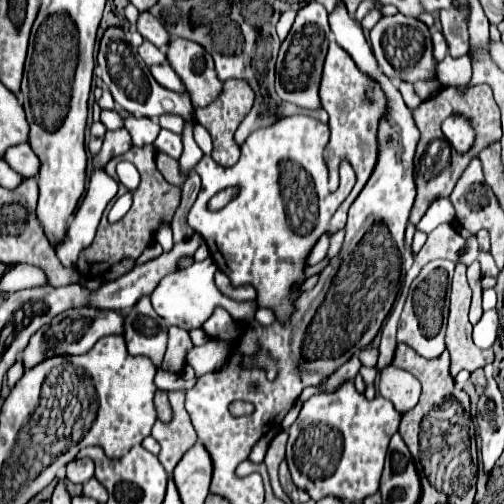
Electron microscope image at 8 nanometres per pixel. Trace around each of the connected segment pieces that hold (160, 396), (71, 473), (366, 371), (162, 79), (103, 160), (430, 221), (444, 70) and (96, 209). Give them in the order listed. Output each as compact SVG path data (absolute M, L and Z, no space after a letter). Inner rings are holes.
M157 389L157 395L155 395L155 409L157 409L157 419L159 421L171 421L173 415L171 415L171 407L169 407L169 399L167 399L167 391L161 391Z
M75 459L65 465L65 479L71 483L85 483L93 477L93 461L91 459Z
M361 367L359 369L359 375L365 381L365 393L363 395L368 400L373 399L375 397L375 375L377 375L377 369L375 367Z
M168 63L159 65L159 68L150 68L150 71L161 86L177 93L186 90L181 79Z
M125 129L107 131L105 133L105 141L103 141L103 147L95 155L95 159L93 159L93 167L95 169L103 169L111 157L123 155L127 149L129 149L129 133Z
M475 85L475 87L467 89L467 91L459 91L457 87L445 87L439 95L431 97L431 99L423 101L419 107L415 107L413 119L415 119L415 125L417 125L419 133L421 133L421 137L419 137L417 151L415 151L415 183L417 183L417 195L411 209L409 223L416 225L417 229L429 233L439 223L451 223L453 221L455 209L453 209L451 201L449 199L439 199L439 197L447 197L453 191L453 187L455 187L457 179L461 177L463 169L469 165L469 161L473 157L477 157L477 153L481 149L485 149L489 143L501 139L501 119L499 119L499 107L497 107L497 103L493 99L493 93L491 93L491 87L489 85ZM449 115L463 115L469 121L481 121L481 133L477 133L477 139L473 141L471 149L467 153L463 153L463 155L457 153L449 145L449 141L445 139L445 135L441 131L441 121L445 121Z
M449 54L438 63L437 78L443 86L466 85L472 76L472 65L469 56L453 59Z
M95 171L89 179L83 201L69 223L63 243L55 247L61 265L73 267L79 253L91 245L99 219L113 195L117 195L117 181L111 179L105 171Z

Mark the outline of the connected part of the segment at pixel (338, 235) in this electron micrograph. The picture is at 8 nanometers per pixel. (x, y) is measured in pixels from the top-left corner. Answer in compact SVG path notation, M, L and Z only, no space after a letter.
M344 229L337 231L331 236L330 247L327 253L327 257L332 258L339 254L344 241L345 231Z

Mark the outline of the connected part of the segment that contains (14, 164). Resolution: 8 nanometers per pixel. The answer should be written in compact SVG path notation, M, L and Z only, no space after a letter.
M21 143L17 147L9 147L5 151L3 161L9 163L13 171L17 171L21 177L37 177L39 175L39 159L29 147L29 143Z

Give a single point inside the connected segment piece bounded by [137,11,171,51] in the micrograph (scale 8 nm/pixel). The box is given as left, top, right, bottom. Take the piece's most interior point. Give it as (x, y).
(147, 25)

